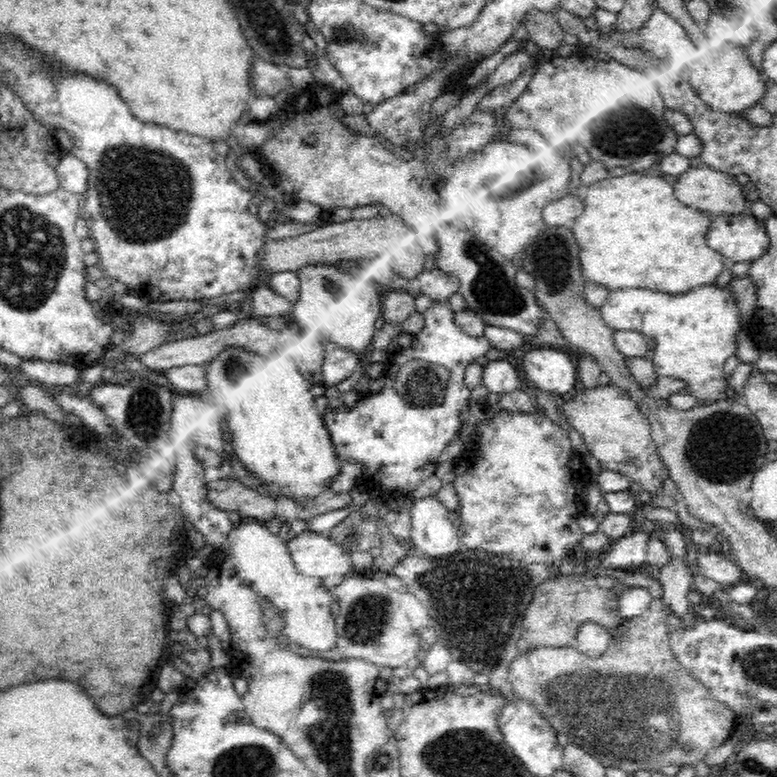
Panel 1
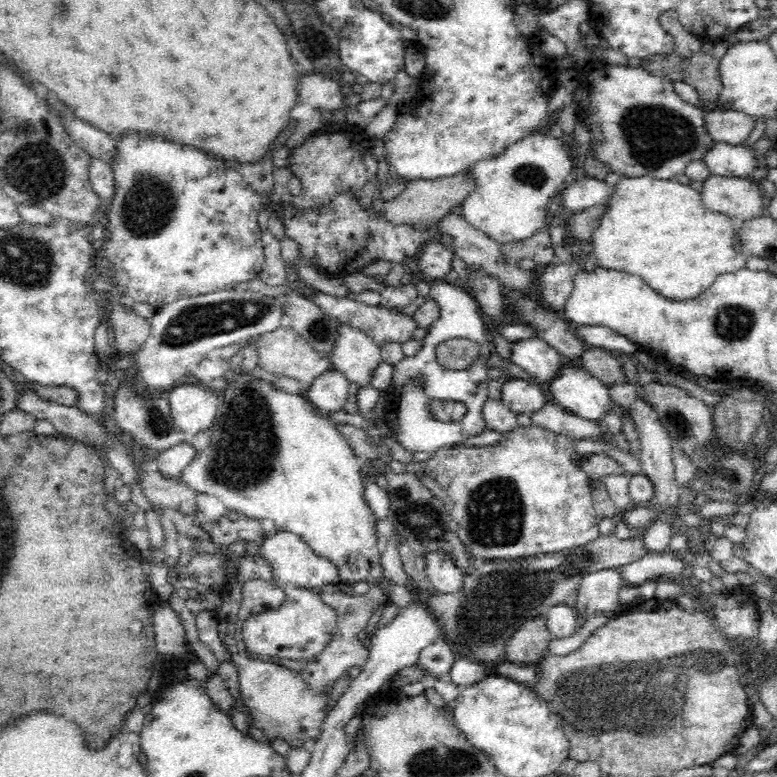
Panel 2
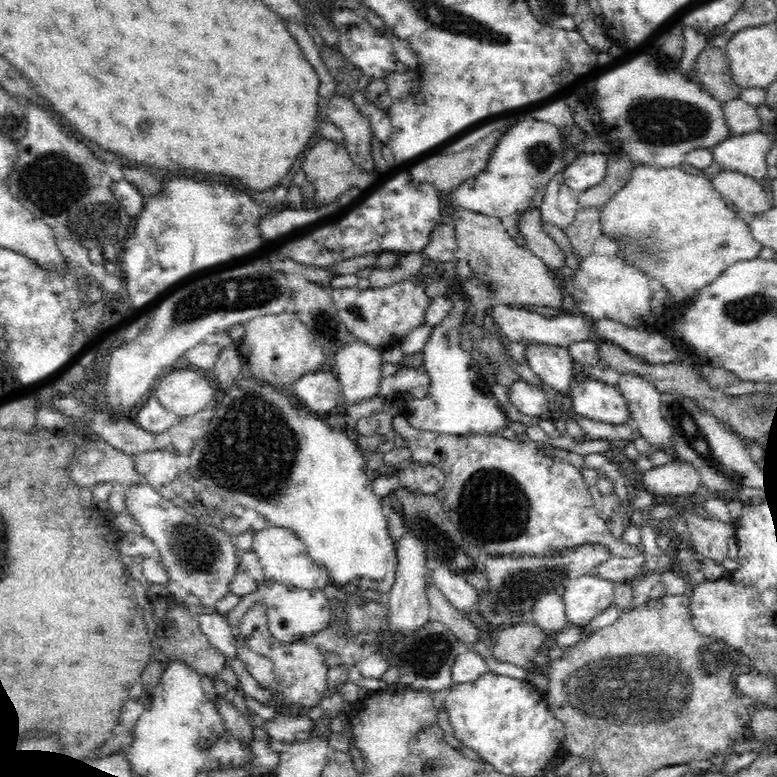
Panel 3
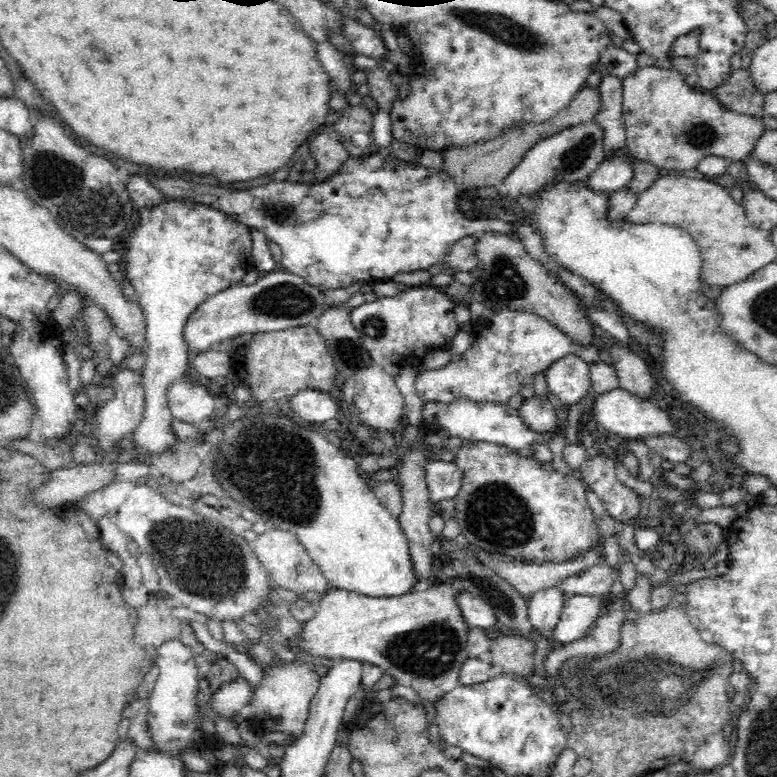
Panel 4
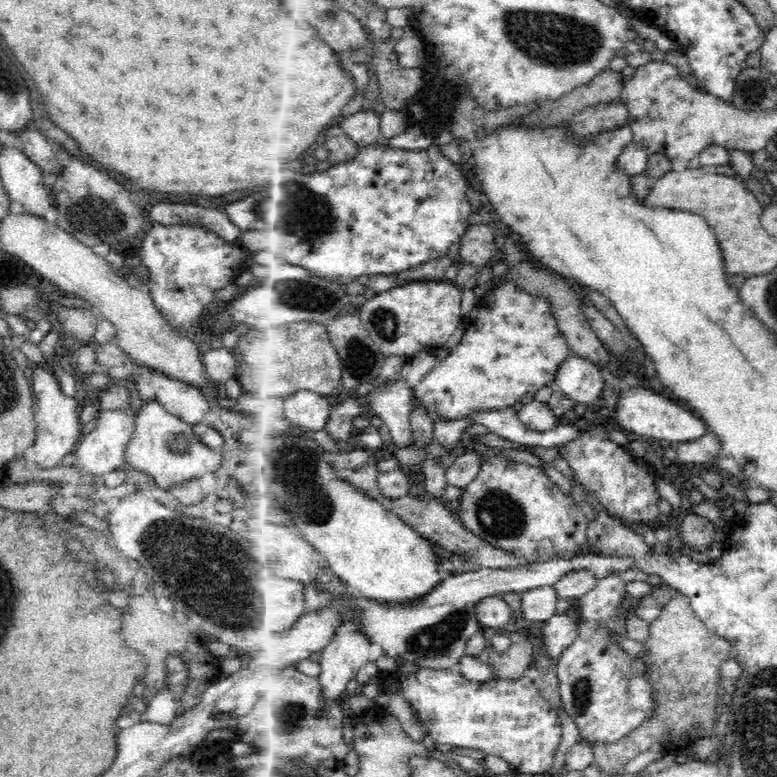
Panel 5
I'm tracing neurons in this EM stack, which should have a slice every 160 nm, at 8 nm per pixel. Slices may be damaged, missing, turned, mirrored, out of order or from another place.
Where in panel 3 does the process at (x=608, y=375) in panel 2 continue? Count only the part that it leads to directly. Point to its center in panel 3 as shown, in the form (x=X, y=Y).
(x=753, y=416)

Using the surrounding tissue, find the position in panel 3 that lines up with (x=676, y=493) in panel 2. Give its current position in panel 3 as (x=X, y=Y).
(x=674, y=489)

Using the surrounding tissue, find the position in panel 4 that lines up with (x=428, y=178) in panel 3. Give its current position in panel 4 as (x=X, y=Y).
(x=437, y=193)

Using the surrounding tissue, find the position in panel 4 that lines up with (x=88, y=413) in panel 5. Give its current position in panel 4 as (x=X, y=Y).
(x=88, y=408)

